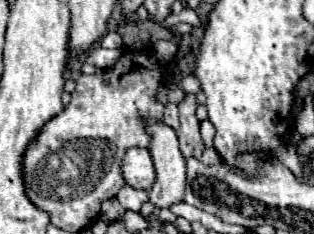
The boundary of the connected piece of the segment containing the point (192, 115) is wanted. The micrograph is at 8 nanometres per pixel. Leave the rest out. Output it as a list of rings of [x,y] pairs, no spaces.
[[[186,94],[184,100],[178,104],[180,108],[180,128],[176,130],[180,140],[180,150],[184,158],[200,158],[204,152],[204,142],[200,138],[200,122],[196,118],[196,96]]]

